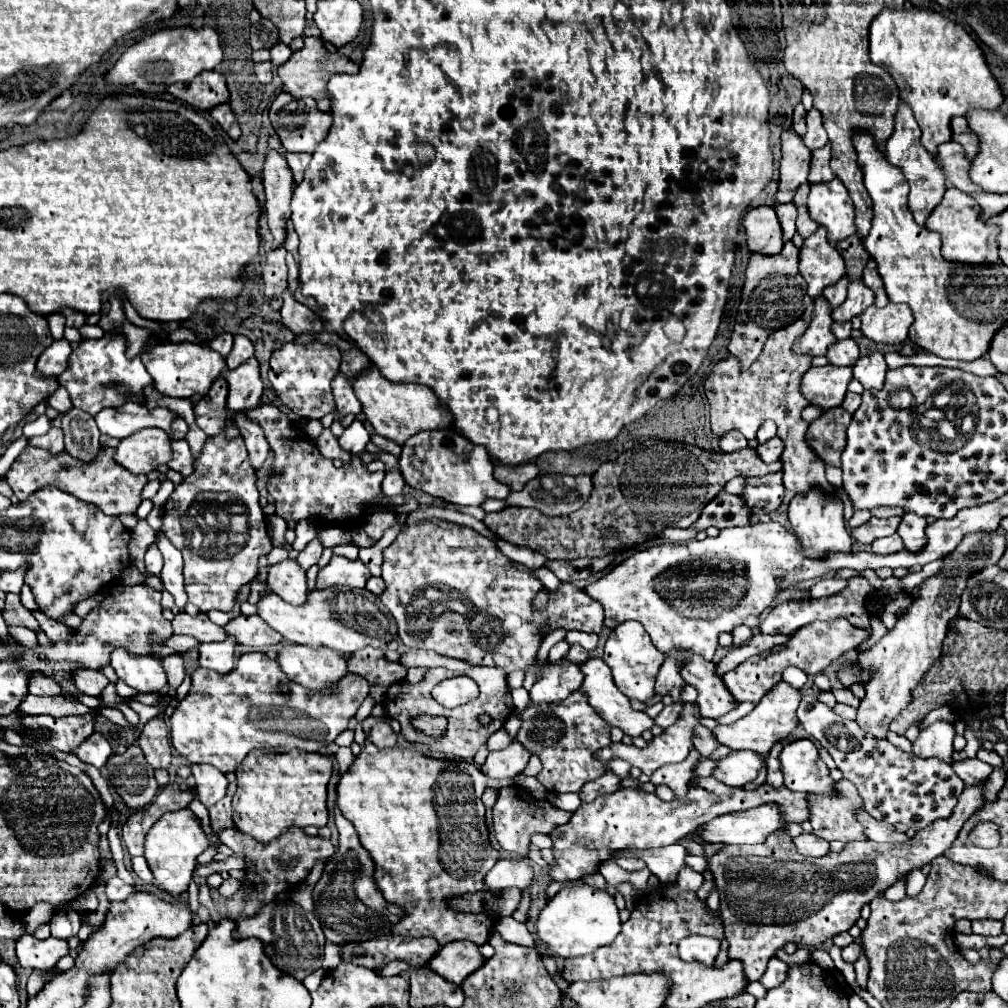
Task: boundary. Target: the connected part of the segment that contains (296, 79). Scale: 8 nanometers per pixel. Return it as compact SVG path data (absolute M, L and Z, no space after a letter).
M304 38L304 48L294 52L292 58L278 68L278 74L280 74L280 80L284 84L284 92L292 94L294 98L310 96L310 98L314 98L318 102L318 108L322 112L330 112L332 110L332 102L330 102L330 96L328 96L326 84L328 84L332 74L350 72L352 68L354 68L352 60L348 60L346 56L342 56L338 52L330 52L320 38Z

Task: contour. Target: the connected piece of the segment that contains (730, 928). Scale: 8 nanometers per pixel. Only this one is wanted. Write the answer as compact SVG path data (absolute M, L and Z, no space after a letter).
M984 784L966 786L962 798L954 808L954 814L948 820L938 820L926 830L918 830L916 836L906 842L878 844L872 840L856 840L846 844L840 854L830 852L822 858L806 858L798 854L792 838L784 828L780 828L756 846L724 846L716 856L708 860L708 870L712 872L720 894L720 918L724 924L724 936L730 942L730 960L740 960L744 964L746 978L758 980L764 974L768 960L774 958L776 952L788 942L808 948L820 946L840 932L848 932L860 918L864 904L870 904L874 896L884 894L892 884L896 884L896 880L906 880L912 870L930 864L936 856L944 854L944 850L952 846L962 824L982 804L982 788Z

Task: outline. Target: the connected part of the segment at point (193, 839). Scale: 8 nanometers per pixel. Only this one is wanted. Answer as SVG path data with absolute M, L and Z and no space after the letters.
M184 808L178 812L168 812L164 814L148 832L146 836L146 860L148 866L154 874L154 884L160 890L166 890L172 896L178 896L188 890L188 884L192 880L194 868L196 868L196 858L208 848L208 840L200 828L198 818L194 816L192 810Z

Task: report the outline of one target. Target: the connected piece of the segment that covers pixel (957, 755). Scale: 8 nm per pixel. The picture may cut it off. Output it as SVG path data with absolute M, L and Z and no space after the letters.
M968 728L964 736L966 736L968 744L966 744L966 748L964 748L964 750L960 750L960 752L954 752L954 754L952 754L952 760L954 760L954 762L956 762L956 760L964 760L964 758L974 758L974 756L976 756L976 752L978 752L978 748L980 748L980 742L974 738L972 728Z

